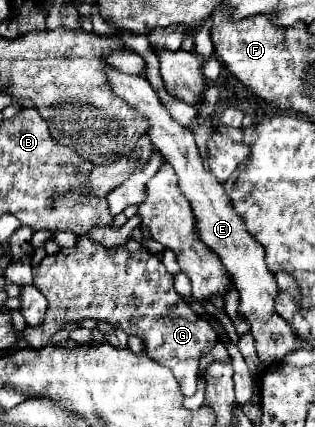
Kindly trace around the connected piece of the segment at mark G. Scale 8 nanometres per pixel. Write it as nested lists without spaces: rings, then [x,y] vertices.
[[[81,236],[77,246],[45,256],[35,266],[33,286],[45,294],[47,314],[41,326],[27,326],[21,332],[27,346],[43,348],[49,344],[51,336],[69,322],[85,318],[107,322],[113,328],[129,330],[129,336],[139,336],[147,344],[149,356],[177,376],[183,394],[195,394],[199,358],[215,346],[217,332],[207,320],[195,316],[195,312],[175,292],[173,274],[165,270],[159,254],[151,254],[141,246],[141,242],[125,242],[107,248]]]

